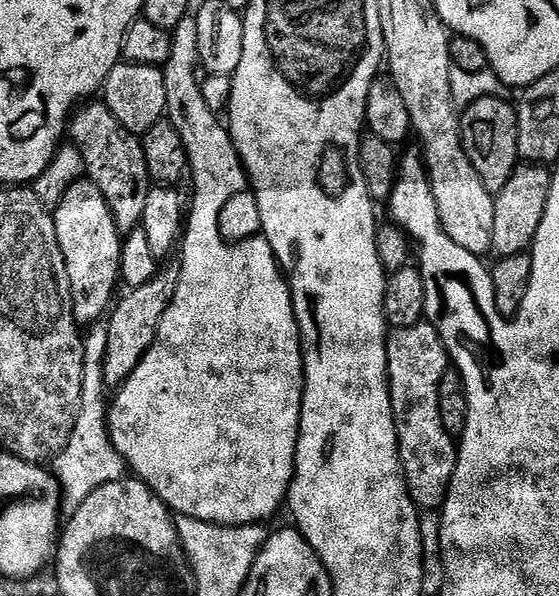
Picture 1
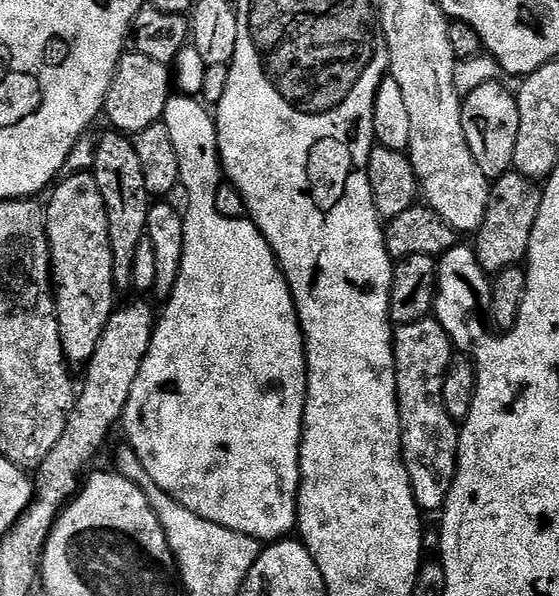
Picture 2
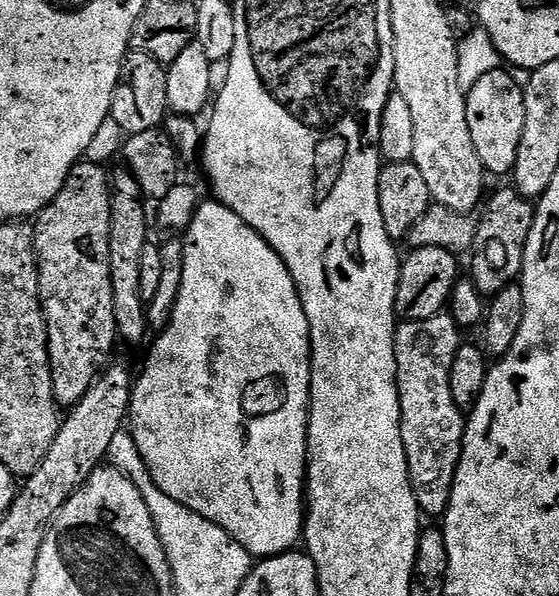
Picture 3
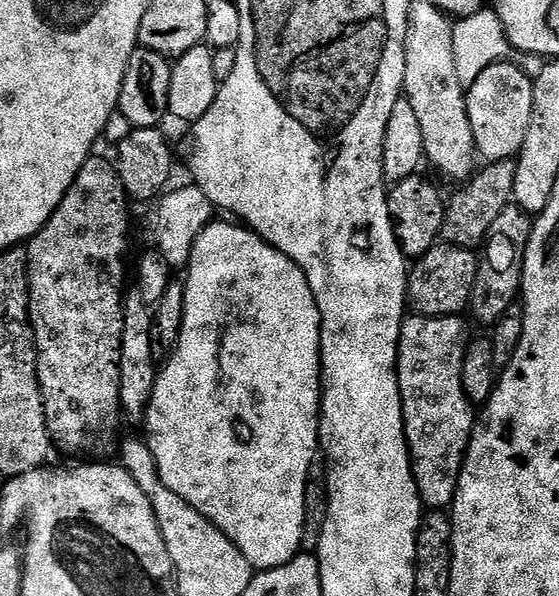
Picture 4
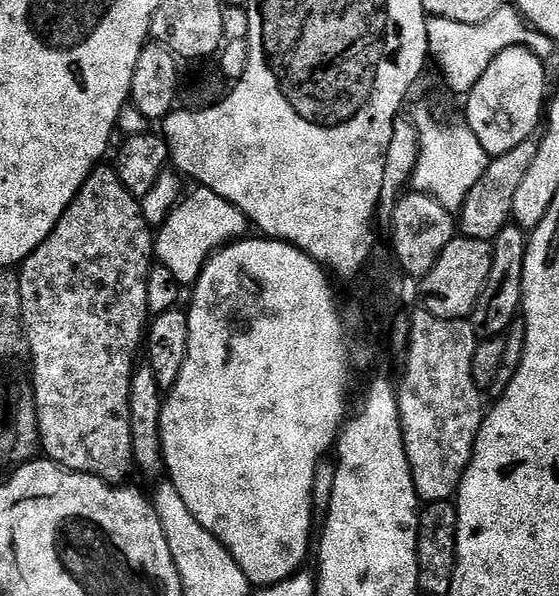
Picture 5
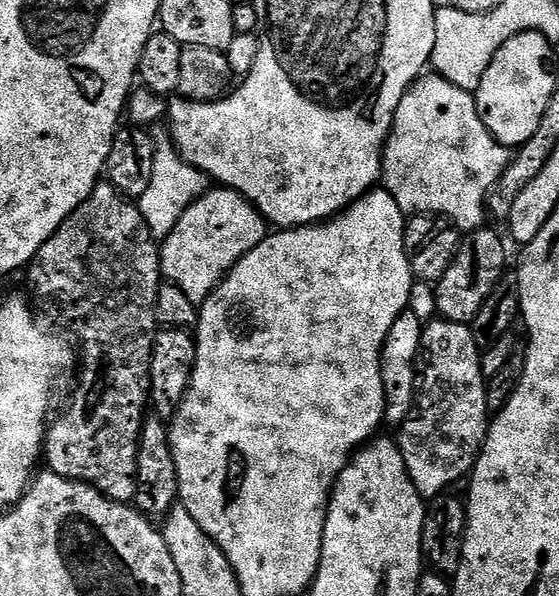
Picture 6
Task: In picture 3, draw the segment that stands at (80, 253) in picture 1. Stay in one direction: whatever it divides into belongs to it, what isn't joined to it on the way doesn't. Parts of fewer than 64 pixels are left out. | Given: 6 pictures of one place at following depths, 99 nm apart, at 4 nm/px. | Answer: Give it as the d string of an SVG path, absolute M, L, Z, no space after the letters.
M75 164L60 193L39 213L35 221L36 257L40 305L48 331L48 353L52 367L52 385L56 402L61 406L76 404L113 363L112 351L118 345L114 322L114 290L110 284L110 212L112 186L105 165Z

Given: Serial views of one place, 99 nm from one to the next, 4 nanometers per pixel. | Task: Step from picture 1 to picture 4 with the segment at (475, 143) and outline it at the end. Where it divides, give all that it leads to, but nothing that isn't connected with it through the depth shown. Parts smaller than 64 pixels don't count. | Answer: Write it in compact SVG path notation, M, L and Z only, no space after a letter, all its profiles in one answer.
M501 62L482 70L466 90L476 150L485 161L510 160L519 153L534 110L533 83L533 77L526 75L519 63Z

